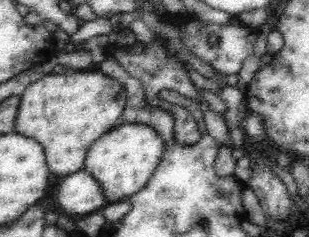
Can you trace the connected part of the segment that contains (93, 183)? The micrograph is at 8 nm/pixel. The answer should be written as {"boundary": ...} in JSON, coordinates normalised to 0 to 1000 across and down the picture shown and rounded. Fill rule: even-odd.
{"boundary":[[[265,709],[246,730],[207,747],[188,797],[188,890],[220,907],[265,907],[265,916],[317,890],[346,848],[330,819],[324,776]]]}

